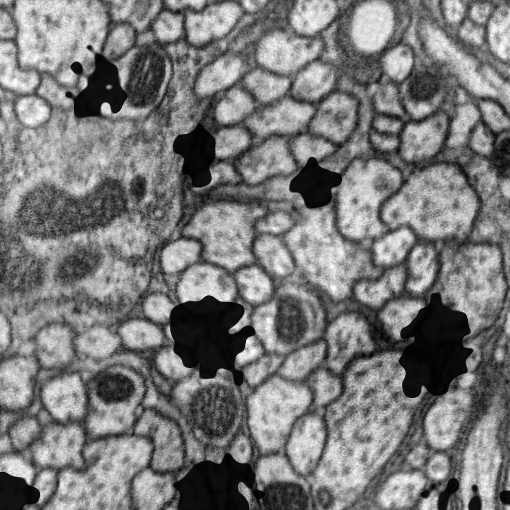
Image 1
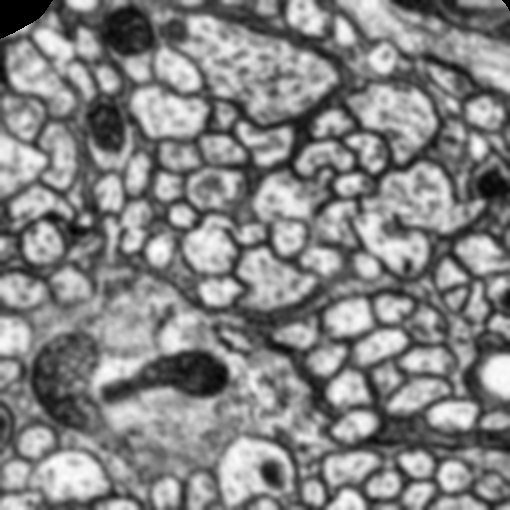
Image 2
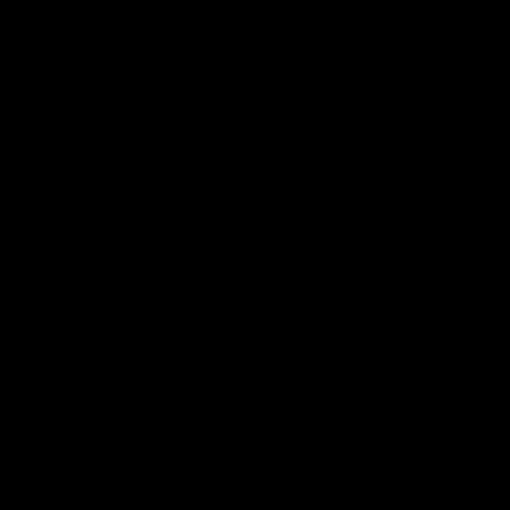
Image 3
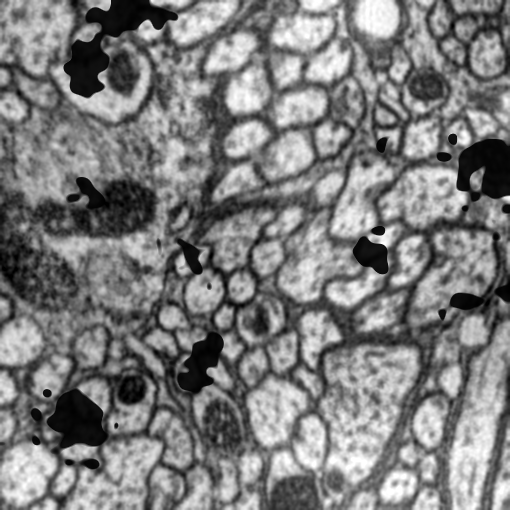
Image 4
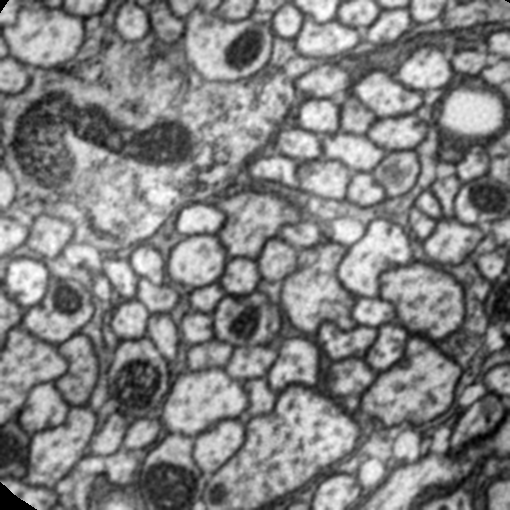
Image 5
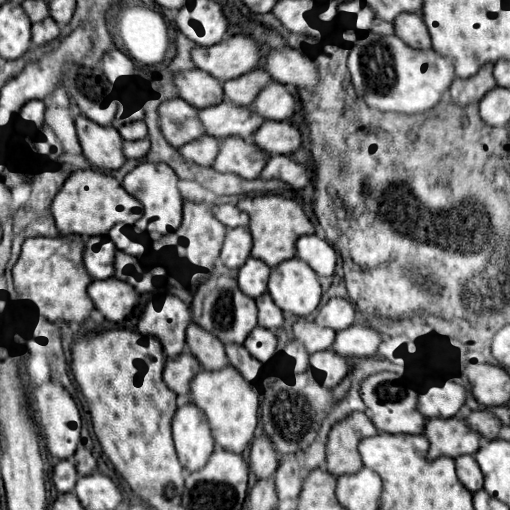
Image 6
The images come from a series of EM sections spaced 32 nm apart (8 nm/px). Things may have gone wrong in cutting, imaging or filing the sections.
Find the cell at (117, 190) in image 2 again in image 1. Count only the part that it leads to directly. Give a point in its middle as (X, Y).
(174, 362)

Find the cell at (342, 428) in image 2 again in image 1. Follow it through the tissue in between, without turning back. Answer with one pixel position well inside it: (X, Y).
(211, 81)

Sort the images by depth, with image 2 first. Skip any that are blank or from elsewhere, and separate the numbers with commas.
2, 4, 5, 6, 1

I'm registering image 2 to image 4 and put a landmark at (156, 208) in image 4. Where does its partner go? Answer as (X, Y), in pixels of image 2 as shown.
(220, 361)

